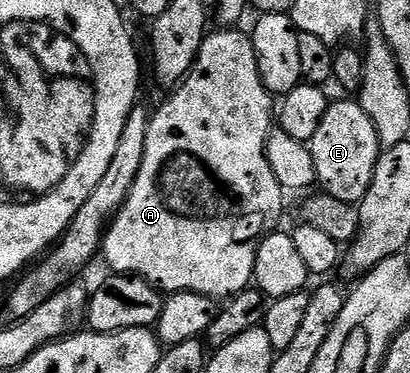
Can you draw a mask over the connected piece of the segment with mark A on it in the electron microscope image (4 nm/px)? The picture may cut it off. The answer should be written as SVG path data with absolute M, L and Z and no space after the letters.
M221 27L218 30L218 33L210 32L206 36L185 80L170 92L173 94L157 110L152 110L147 127L147 147L143 151L143 167L139 167L139 175L127 195L124 207L117 212L117 216L110 221L109 228L105 231L100 256L105 257L114 274L141 277L166 294L198 293L214 299L230 299L250 288L258 242L280 226L277 224L280 223L281 212L285 209L286 194L279 179L275 179L275 171L271 171L271 163L267 163L267 139L275 125L275 97L267 91L259 75L253 38L248 32L240 33L240 28L237 27Z

